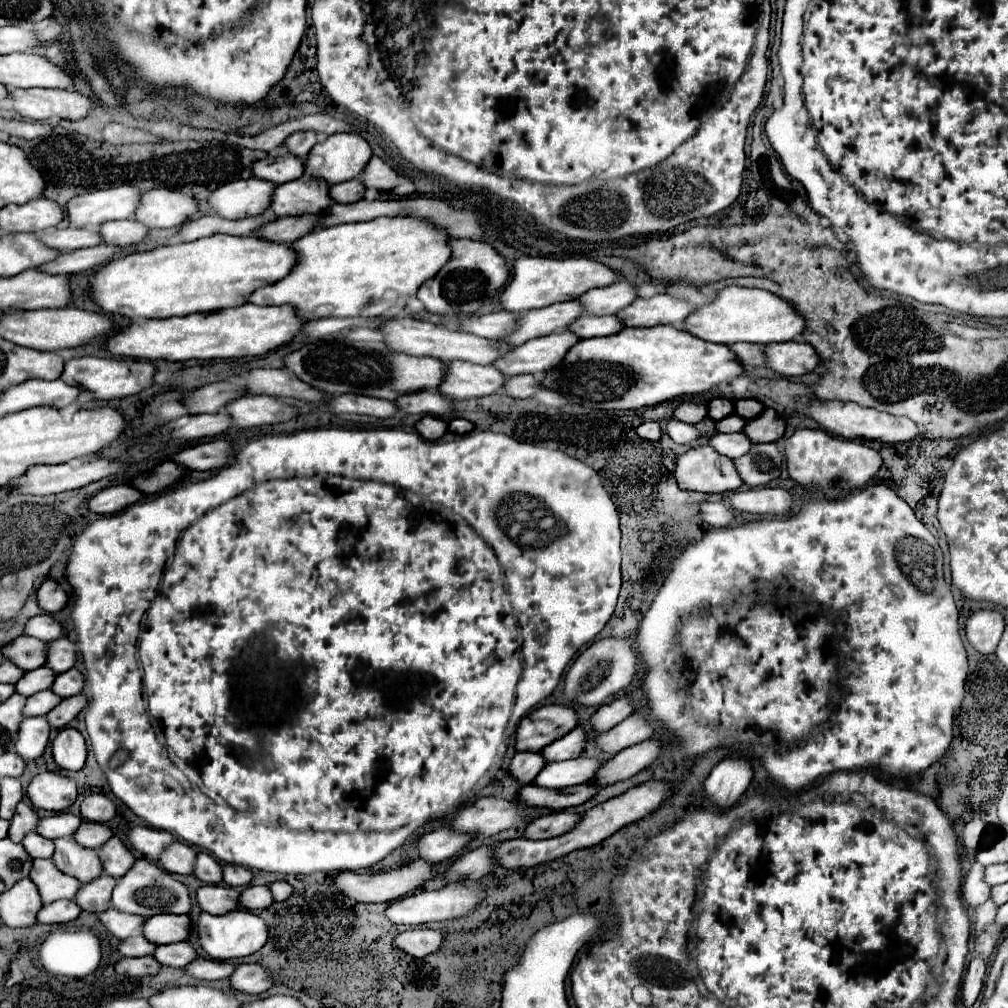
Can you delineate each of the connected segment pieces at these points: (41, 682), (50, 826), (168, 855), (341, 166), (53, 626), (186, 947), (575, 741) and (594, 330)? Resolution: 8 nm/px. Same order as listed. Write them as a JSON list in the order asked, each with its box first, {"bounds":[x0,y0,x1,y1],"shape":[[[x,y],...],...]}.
[{"bounds":[16,666,56,696],"shape":[[[42,666],[42,668],[36,668],[32,672],[26,672],[26,678],[22,678],[16,688],[18,688],[18,694],[22,696],[32,696],[36,692],[42,692],[42,690],[50,690],[52,684],[56,680],[56,672],[50,670],[48,666]]]},{"bounds":[36,812,82,840],"shape":[[[60,812],[60,814],[52,814],[52,816],[42,818],[36,832],[44,838],[50,838],[50,840],[72,838],[80,824],[82,824],[82,818],[78,818],[70,812]]]},{"bounds":[160,840,198,874],"shape":[[[176,840],[170,848],[166,848],[166,852],[162,852],[160,864],[164,870],[172,874],[192,874],[196,864],[196,854],[198,852],[192,846],[186,846]]]},{"bounds":[304,134,372,184],"shape":[[[332,134],[310,150],[310,154],[304,160],[304,172],[316,178],[324,178],[328,184],[338,184],[358,178],[364,172],[370,158],[372,148],[360,134]]]},{"bounds":[24,614,64,642],"shape":[[[40,614],[28,620],[24,634],[30,634],[44,642],[52,642],[52,640],[58,640],[58,636],[60,638],[64,636],[64,626],[52,614]]]},{"bounds":[154,942,198,968],"shape":[[[178,942],[178,944],[166,944],[158,946],[154,952],[154,958],[160,960],[160,964],[168,964],[172,968],[186,968],[190,962],[198,960],[196,950],[188,942]]]},{"bounds":[542,726,586,762],"shape":[[[582,726],[574,728],[572,732],[568,732],[566,736],[554,740],[554,744],[546,746],[542,750],[546,762],[558,762],[558,760],[572,760],[578,758],[580,752],[584,750],[586,744],[586,730]]]},{"bounds":[570,316,624,338],"shape":[[[582,316],[570,326],[572,332],[578,332],[582,338],[596,338],[596,336],[612,336],[624,330],[624,324],[616,316]]]}]

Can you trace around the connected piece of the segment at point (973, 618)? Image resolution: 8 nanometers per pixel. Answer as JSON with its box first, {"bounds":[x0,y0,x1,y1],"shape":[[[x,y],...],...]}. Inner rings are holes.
{"bounds":[964,608,1004,654],"shape":[[[988,608],[972,612],[964,624],[966,640],[980,654],[994,654],[1002,630],[1004,630],[1002,614],[998,610],[988,610]]]}

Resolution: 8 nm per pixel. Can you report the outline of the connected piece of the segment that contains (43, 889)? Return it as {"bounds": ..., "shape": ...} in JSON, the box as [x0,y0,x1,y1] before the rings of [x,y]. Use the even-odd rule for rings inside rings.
{"bounds":[30,860,82,904],"shape":[[[34,860],[30,880],[38,886],[44,904],[56,900],[74,900],[78,890],[82,888],[80,880],[60,872],[56,864],[52,864],[52,860]]]}

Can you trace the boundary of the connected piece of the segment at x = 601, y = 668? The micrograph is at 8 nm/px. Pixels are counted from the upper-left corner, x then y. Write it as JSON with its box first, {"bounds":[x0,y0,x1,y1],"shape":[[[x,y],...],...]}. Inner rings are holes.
{"bounds":[564,638,636,706],"shape":[[[602,638],[588,646],[570,666],[566,674],[564,696],[568,704],[582,704],[582,706],[598,706],[608,696],[616,694],[618,690],[626,688],[636,676],[636,652],[630,648],[626,638]]]}

